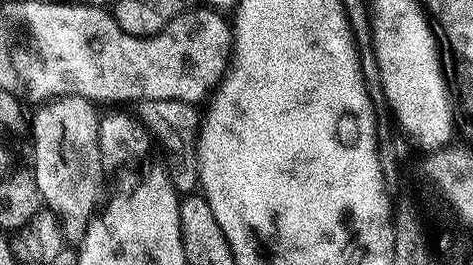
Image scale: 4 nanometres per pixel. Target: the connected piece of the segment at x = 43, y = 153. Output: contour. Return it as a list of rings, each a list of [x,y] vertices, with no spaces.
[[[81,96],[68,98],[52,98],[38,107],[39,110],[29,122],[29,135],[35,141],[35,166],[33,173],[37,180],[37,188],[41,195],[41,202],[46,209],[55,215],[59,222],[59,229],[68,243],[78,243],[87,231],[91,219],[100,209],[99,197],[103,194],[103,150],[99,147],[99,120],[101,117],[96,103],[85,100]]]

